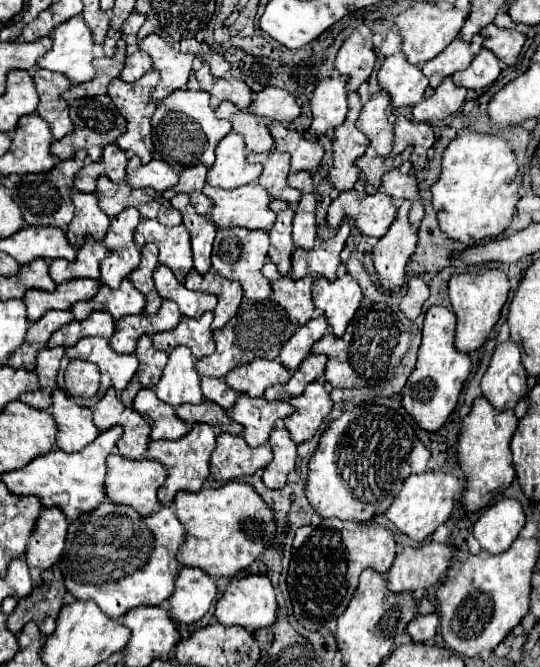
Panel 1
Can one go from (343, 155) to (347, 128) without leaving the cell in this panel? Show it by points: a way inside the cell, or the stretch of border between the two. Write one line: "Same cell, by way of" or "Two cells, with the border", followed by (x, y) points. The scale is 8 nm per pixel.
Same cell, by way of (340, 155)

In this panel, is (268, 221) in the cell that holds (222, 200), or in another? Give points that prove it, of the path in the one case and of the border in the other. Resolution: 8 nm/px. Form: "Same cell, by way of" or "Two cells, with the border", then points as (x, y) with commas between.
Same cell, by way of (246, 205)

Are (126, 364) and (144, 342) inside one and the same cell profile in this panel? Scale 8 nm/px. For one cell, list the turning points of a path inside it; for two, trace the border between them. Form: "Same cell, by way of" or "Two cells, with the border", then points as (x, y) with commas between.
Two cells, with the border (119, 394), (126, 389), (132, 377), (137, 373), (139, 363), (138, 358), (134, 354)

